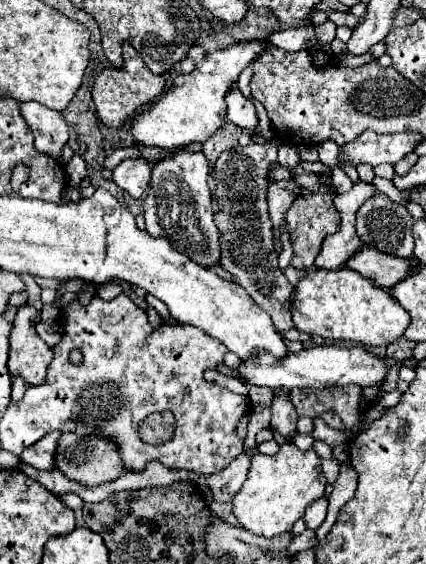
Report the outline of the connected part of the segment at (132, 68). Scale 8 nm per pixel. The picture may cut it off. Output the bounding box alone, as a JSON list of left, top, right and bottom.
[92,44,166,128]

